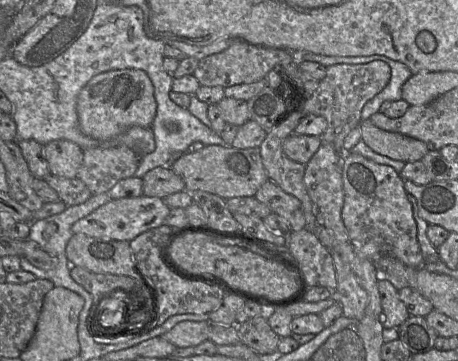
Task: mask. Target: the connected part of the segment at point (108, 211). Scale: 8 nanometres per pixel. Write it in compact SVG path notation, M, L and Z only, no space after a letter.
M139 196L110 200L86 217L76 221L72 234L84 234L90 237L130 242L138 235L165 224L170 208L164 199Z

